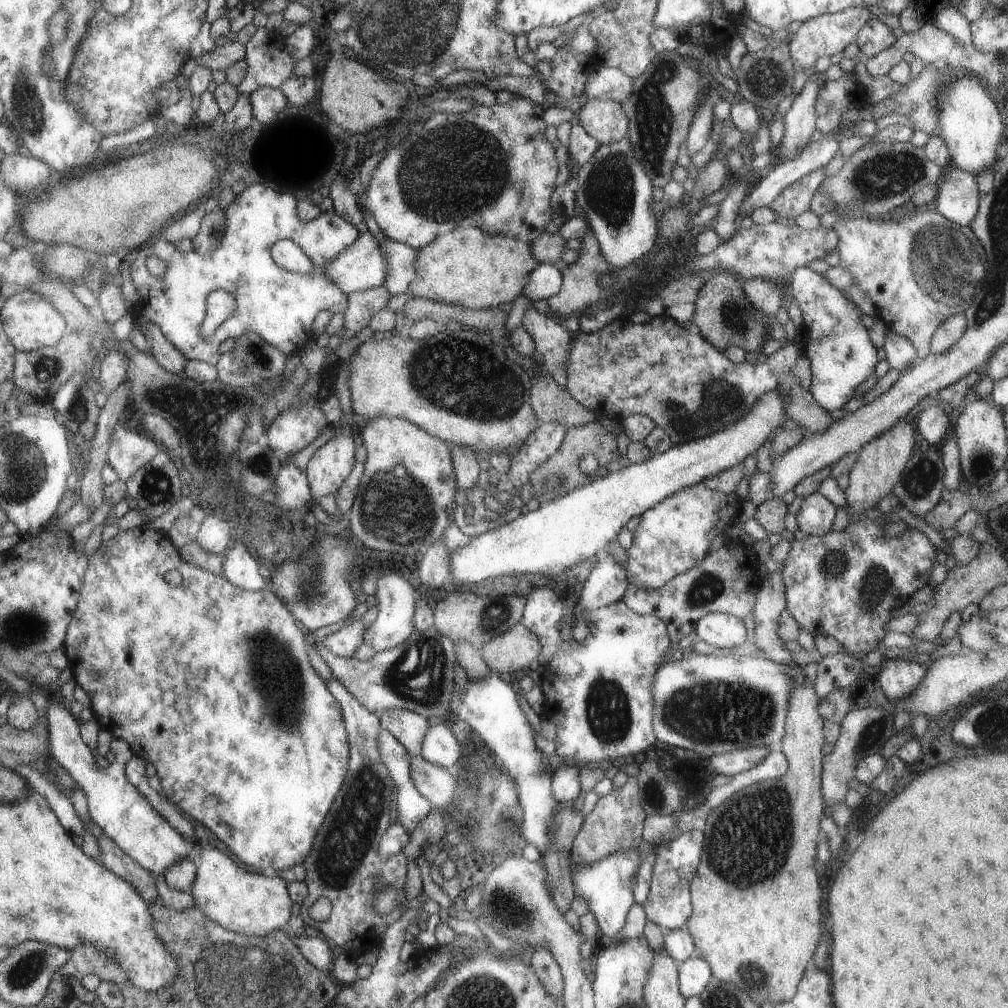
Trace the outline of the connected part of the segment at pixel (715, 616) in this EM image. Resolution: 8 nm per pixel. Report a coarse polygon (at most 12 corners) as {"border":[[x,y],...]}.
{"border":[[709,612],[695,622],[697,641],[745,647],[744,621]]}

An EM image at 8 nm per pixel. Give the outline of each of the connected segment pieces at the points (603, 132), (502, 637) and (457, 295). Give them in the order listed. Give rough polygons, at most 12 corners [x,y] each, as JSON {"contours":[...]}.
{"contours":[[[585,98],[578,125],[599,144],[626,136],[619,103]],[[517,622],[478,651],[489,672],[525,668],[540,641]],[[475,226],[419,249],[415,297],[507,304],[565,249]]]}

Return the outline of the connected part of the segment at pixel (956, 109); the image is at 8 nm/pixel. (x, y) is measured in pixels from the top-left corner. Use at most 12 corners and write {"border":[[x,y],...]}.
{"border":[[967,74],[937,96],[951,164],[990,168],[1005,132],[1001,107]]}

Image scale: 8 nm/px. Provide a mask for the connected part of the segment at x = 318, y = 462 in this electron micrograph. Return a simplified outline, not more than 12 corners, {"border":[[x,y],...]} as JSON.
{"border":[[334,436],[312,455],[312,501],[336,492],[357,466],[353,436]]}

